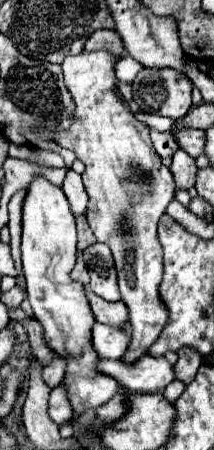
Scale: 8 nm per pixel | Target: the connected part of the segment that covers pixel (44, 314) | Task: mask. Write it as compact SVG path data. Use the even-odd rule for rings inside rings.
M35 177L29 187L27 195L23 199L23 239L21 239L21 257L23 257L23 273L27 279L27 295L33 309L33 317L43 325L45 337L49 347L59 355L67 359L67 373L65 373L65 387L69 393L69 401L73 405L75 415L81 413L81 409L87 407L101 407L105 405L115 393L119 393L119 383L111 377L105 377L95 369L95 361L99 359L91 345L91 325L95 323L95 317L89 309L89 301L85 297L83 285L71 281L69 273L75 267L77 257L77 231L75 231L75 217L69 209L69 203L61 191L61 187L49 183L45 177Z

